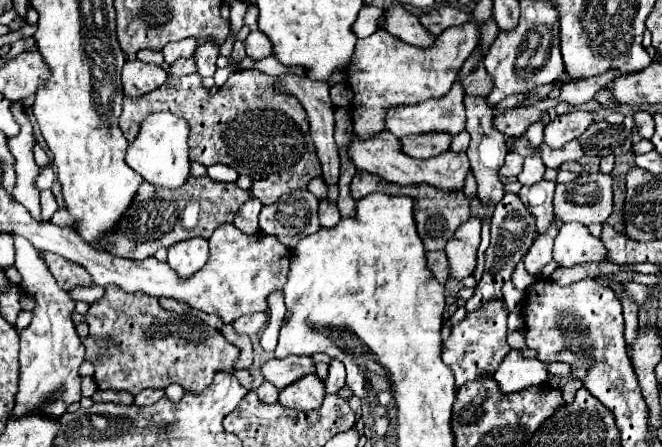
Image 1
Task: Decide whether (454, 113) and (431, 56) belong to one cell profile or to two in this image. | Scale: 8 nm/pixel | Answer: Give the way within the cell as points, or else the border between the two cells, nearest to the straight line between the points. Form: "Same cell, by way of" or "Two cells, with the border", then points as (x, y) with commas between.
Two cells, with the border (421, 103), (422, 101), (439, 99), (444, 97), (448, 91), (451, 91), (452, 85), (458, 80), (460, 69), (462, 69), (464, 63)

